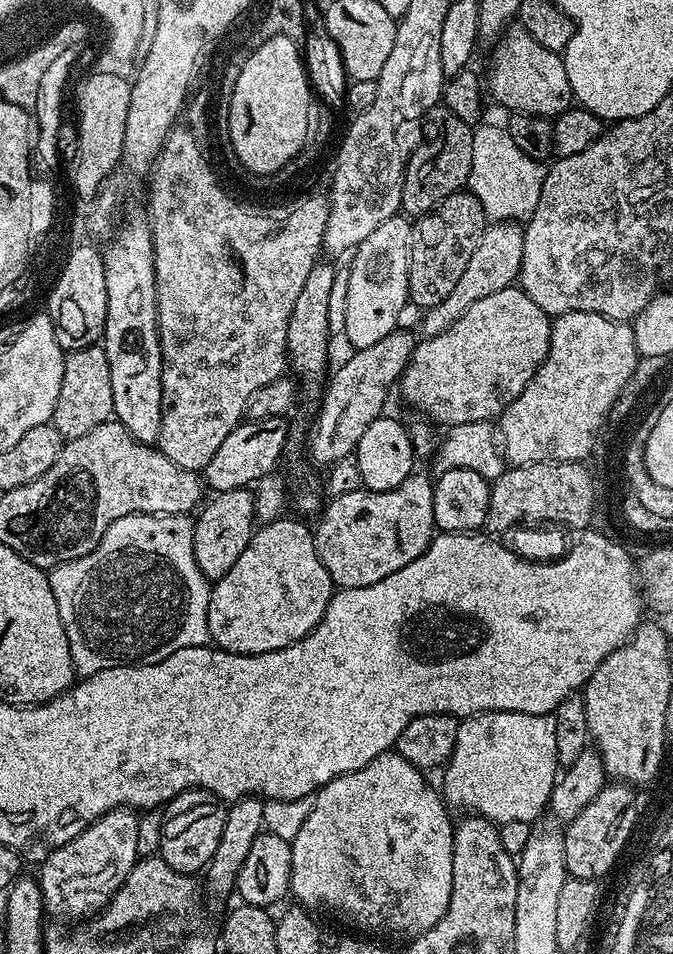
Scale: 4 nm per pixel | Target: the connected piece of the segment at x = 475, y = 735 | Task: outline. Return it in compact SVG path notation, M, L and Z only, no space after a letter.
M480 712L476 716L463 717L456 726L456 745L452 756L442 772L444 775L443 799L453 809L461 808L466 812L464 814L475 814L477 817L491 820L497 826L506 822L532 824L541 815L539 812L549 807L552 787L556 785L558 779L554 746L555 729L556 722L551 715Z

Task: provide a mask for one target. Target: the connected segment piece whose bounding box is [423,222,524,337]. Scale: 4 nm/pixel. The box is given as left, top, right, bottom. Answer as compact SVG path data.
M496 222L485 227L482 238L462 274L458 278L456 288L439 304L433 304L424 316L425 337L437 336L445 332L455 320L462 318L462 314L471 304L494 294L498 290L509 287L520 275L520 263L524 253L524 230L516 222Z

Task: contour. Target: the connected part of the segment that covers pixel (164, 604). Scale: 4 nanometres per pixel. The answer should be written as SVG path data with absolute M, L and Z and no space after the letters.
M133 514L114 521L96 548L77 560L51 569L48 581L62 614L70 642L72 664L81 677L119 664L161 660L174 650L199 648L209 643L208 597L210 582L198 570L192 545L193 521L184 514Z

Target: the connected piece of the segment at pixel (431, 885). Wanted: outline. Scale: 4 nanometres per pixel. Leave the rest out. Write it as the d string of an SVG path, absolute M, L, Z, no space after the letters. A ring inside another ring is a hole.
M395 751L383 752L378 758L374 758L374 762L370 762L366 766L362 766L362 770L354 770L345 776L335 776L330 783L324 785L319 792L315 793L312 801L312 809L310 814L306 814L306 822L302 822L302 830L298 830L298 834L290 842L292 845L292 886L291 895L297 896L299 907L305 910L311 910L313 913L329 912L336 920L341 920L344 924L349 924L349 929L355 930L360 934L372 934L368 932L385 932L388 936L404 936L403 938L411 938L421 936L426 930L430 930L442 918L442 914L446 914L446 906L450 906L450 894L452 893L452 834L454 831L454 821L448 817L449 809L446 807L445 801L442 799L441 793L436 792L430 785L424 781L425 773L421 769L415 768L410 762L406 762L406 758L396 755Z

